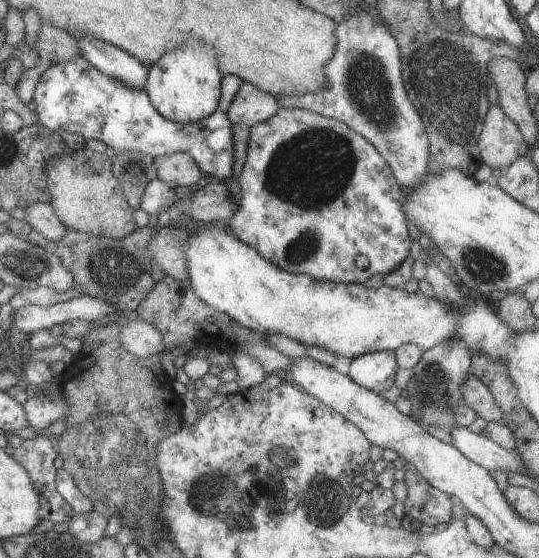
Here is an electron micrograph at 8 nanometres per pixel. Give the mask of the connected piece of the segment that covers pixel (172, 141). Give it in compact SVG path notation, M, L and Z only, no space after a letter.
M77 56L75 60L67 60L67 62L59 62L49 66L37 80L35 89L33 90L32 99L35 103L34 113L39 119L39 123L47 128L54 136L60 135L62 132L71 132L81 135L85 141L88 139L97 139L107 147L117 152L137 152L153 159L173 153L185 152L189 154L197 168L201 170L203 175L207 175L214 180L227 180L232 177L234 148L233 148L233 132L231 124L226 118L227 110L231 105L235 92L241 86L242 81L237 76L223 75L220 81L220 98L217 109L211 112L209 116L201 118L199 122L191 122L191 124L180 124L170 122L160 116L150 104L146 91L137 90L137 88L129 88L125 84L121 84L115 78L109 78L105 74L97 71L87 60L81 56Z

